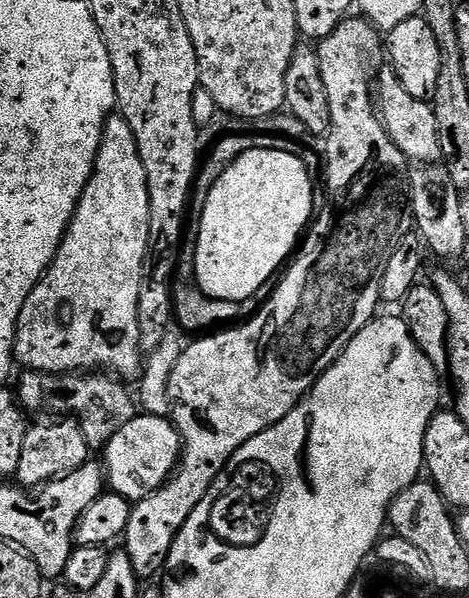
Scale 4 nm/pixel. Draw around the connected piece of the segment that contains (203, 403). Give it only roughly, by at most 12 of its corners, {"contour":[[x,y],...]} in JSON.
{"contour":[[379,31],[320,39],[329,203],[250,322],[186,345],[183,465],[133,506],[162,569],[242,442],[378,313],[403,156],[371,104]]}

